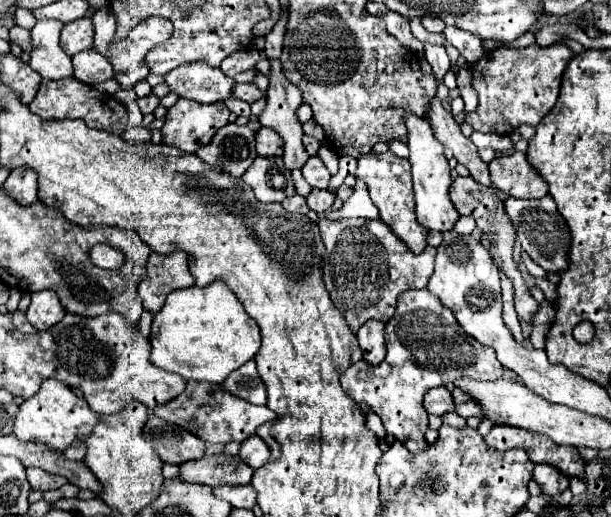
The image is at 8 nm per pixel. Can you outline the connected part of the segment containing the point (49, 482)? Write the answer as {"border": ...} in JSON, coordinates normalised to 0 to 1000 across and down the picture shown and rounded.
{"border":[[[44,905],[44,928],[47,928],[54,948],[70,948],[70,952],[74,948],[90,948],[90,944],[110,936],[110,925],[70,913],[67,905]]]}

